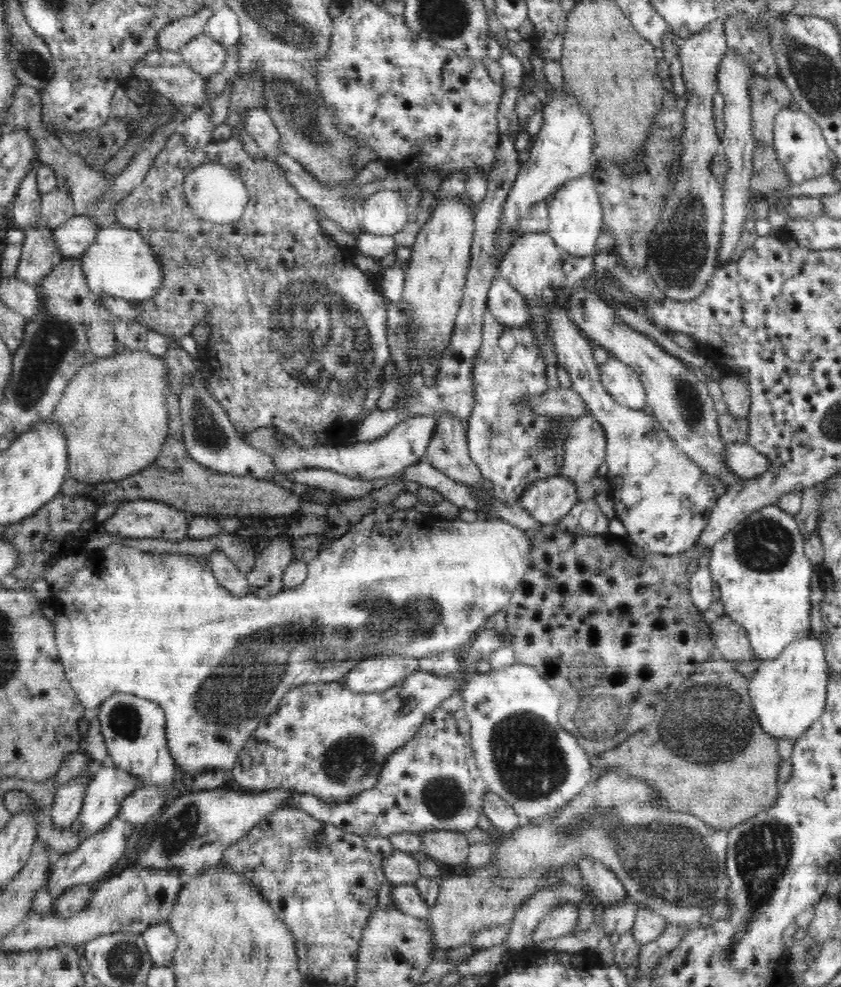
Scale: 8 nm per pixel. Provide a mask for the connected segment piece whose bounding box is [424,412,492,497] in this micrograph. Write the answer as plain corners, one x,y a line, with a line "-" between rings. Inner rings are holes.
453,414
436,415
436,430
426,446
424,458
456,482
476,487
482,495
492,497
483,486
480,469
469,455
466,424

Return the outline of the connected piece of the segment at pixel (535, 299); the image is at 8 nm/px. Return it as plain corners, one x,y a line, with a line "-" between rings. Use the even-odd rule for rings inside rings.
526,232
524,236
520,236
516,242
513,242
512,246
510,246
506,254
504,254
498,274
504,278
504,280
507,280
508,284
510,284
514,290
517,290
527,301
527,305
530,307
530,315
532,315
527,326
529,326
535,334
535,340
537,340
541,355
548,361
548,364
552,364
552,366
556,365
558,359
556,359
554,341
550,339
550,335
548,335
548,325
546,325
547,316
545,316
545,311
550,309
550,306
554,306
556,299
564,298
562,292
564,288
577,289
583,279
596,275
594,272
593,255
587,257
571,255
568,251
564,251
563,248
556,246
556,243
547,232

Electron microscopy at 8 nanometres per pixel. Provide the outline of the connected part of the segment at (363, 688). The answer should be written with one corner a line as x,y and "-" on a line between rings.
399,654
368,657
337,682
357,693
384,692
414,674
419,669
419,660
418,657
402,657

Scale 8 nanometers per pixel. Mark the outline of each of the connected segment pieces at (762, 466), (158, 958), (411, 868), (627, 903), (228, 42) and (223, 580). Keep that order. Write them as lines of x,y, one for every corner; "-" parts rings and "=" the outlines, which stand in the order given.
727,443
723,448
723,460
732,474
749,479
771,467
771,462
746,443
=
168,922
158,923
149,926
140,934
145,940
153,966
171,967
174,952
178,946
178,937
171,925
=
396,851
392,856
382,860
382,872
385,880
395,885
412,885
420,878
419,861
417,855
=
626,897
617,905
602,906
603,930
605,936
624,934
633,927
639,905
634,899
=
224,4
218,13
213,14
204,26
208,37
222,43
224,47
232,47
238,44
241,37
241,28
236,13
=
222,550
212,552
208,562
217,582
233,596
244,596
250,592
246,576
234,566

